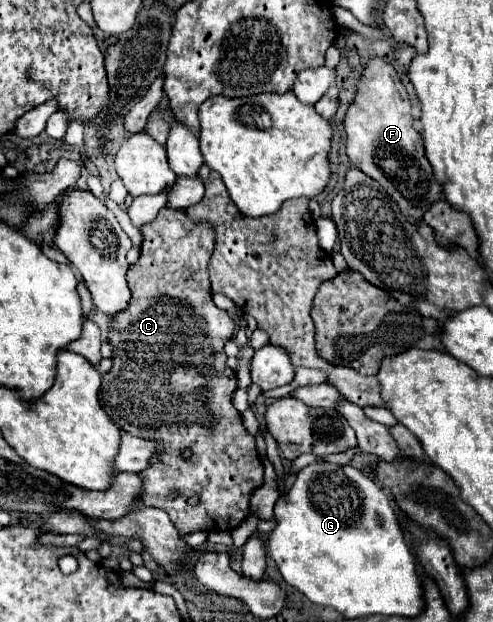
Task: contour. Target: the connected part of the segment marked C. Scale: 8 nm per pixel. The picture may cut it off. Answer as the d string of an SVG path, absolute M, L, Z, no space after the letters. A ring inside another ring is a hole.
M163 207L159 211L159 215L155 217L155 221L143 225L141 231L143 231L141 257L127 271L127 281L129 281L129 289L131 289L131 303L123 313L117 313L117 317L113 317L111 327L109 327L109 343L113 345L115 355L113 355L111 371L103 375L101 389L99 389L99 401L101 401L101 407L107 411L107 415L113 417L113 421L117 421L117 425L123 431L139 435L139 437L149 437L149 439L165 445L165 451L159 457L153 457L151 465L145 471L141 471L143 491L145 491L145 495L141 499L143 505L159 507L159 509L167 511L167 515L177 525L177 531L181 535L187 535L193 531L233 531L251 513L249 499L251 499L251 493L263 485L263 463L261 463L257 449L255 449L255 437L243 427L241 415L231 403L231 395L237 389L237 377L235 377L235 371L227 365L227 355L223 353L223 345L233 337L235 323L225 311L215 307L215 303L211 299L211 283L209 283L209 273L207 273L207 263L209 263L211 253L215 249L215 229L213 229L213 225L209 225L209 221L193 221L185 215L185 211L173 211L173 209ZM185 449L191 451L191 459L181 457L181 451L185 451ZM175 489L179 491L179 495L169 497ZM191 495L199 497L199 505L195 505L195 507L187 505L187 499Z

